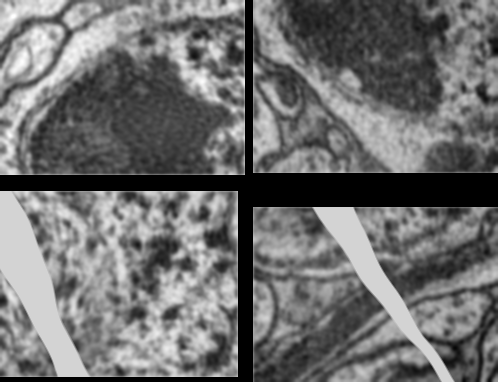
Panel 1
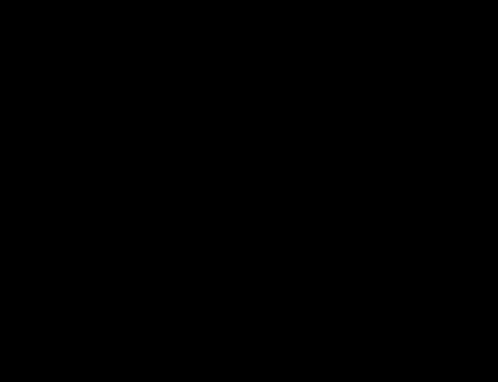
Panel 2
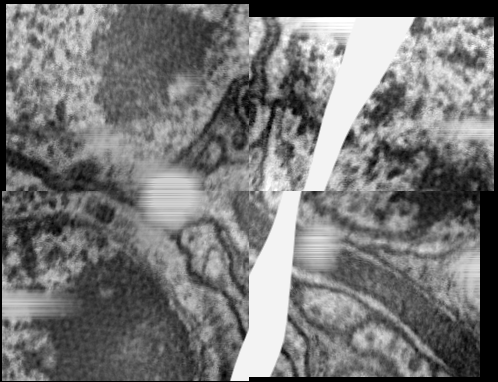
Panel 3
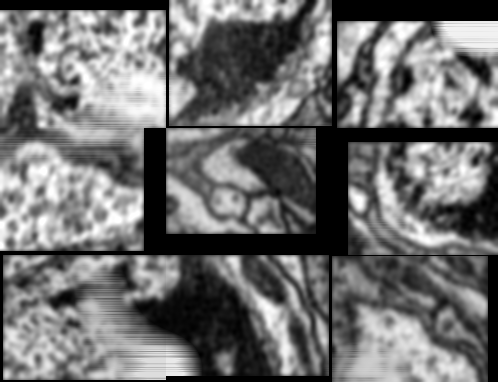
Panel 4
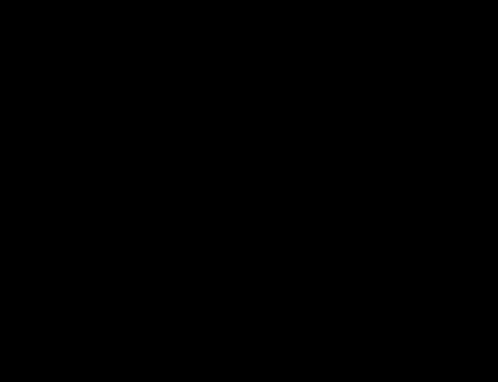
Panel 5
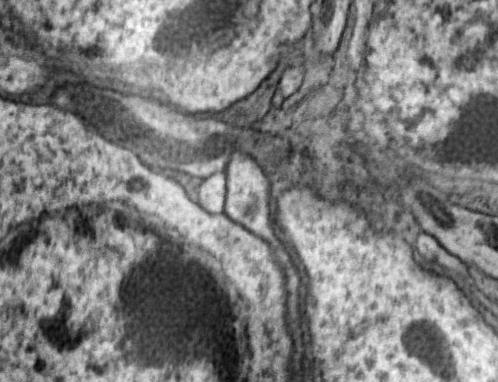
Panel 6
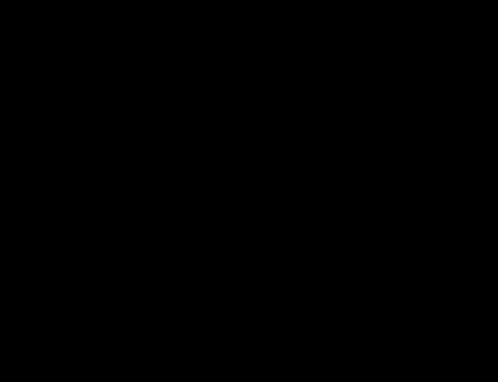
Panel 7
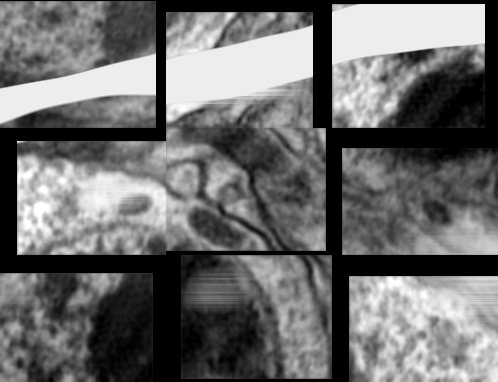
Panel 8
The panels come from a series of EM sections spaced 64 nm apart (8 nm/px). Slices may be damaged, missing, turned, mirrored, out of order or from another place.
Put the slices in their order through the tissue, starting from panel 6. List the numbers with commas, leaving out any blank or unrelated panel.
6, 8, 4, 3, 1

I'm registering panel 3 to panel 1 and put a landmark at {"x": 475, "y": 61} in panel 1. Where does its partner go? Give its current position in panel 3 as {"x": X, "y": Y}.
{"x": 67, "y": 69}

